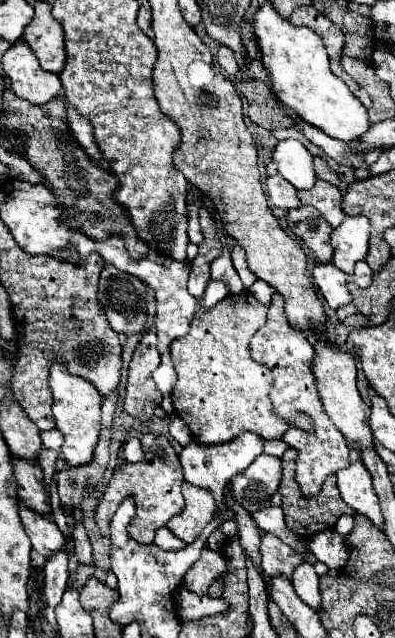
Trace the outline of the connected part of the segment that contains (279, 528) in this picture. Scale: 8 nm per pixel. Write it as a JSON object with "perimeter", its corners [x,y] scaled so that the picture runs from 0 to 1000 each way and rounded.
{"perimeter":[[[678,793],[673,799],[658,799],[653,806],[643,806],[638,812],[648,815],[648,821],[653,821],[668,834],[699,837],[714,850],[724,850],[724,853],[739,856],[744,862],[770,862],[770,850],[765,850],[749,837],[734,837],[734,831],[724,828],[709,793]]]}

